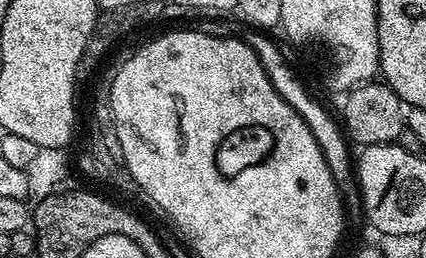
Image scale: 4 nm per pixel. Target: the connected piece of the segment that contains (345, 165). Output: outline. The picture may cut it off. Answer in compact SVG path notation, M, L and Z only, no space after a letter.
M250 30L247 31L247 33L248 34L245 33L244 36L246 45L257 54L258 61L264 66L264 70L268 74L268 78L272 82L274 89L282 95L284 102L288 102L288 106L292 106L292 110L296 110L296 114L300 114L300 118L308 126L308 130L312 130L312 134L324 154L324 162L328 162L328 170L336 182L338 195L341 196L343 205L345 205L347 209L361 209L362 197L358 190L356 164L352 159L352 152L350 156L351 145L348 143L347 133L340 127L337 119L334 121L333 118L306 93L305 86L294 77L293 70L286 65L286 60L282 57L281 50L266 37L269 35L263 34L258 30Z

